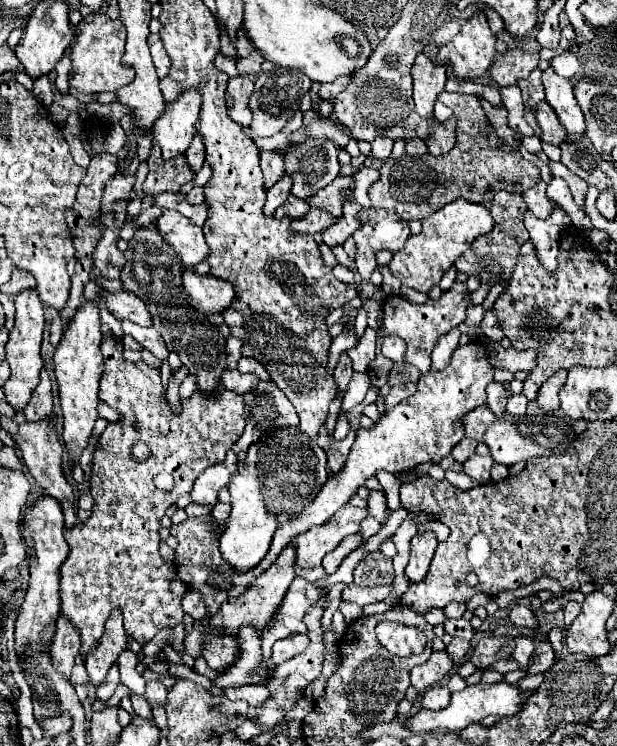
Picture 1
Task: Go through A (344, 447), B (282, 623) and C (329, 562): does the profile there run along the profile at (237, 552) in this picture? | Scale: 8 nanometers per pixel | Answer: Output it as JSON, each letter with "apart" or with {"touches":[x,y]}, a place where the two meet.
{"A":{"touches":[324,452]},"B":"apart","C":"apart"}

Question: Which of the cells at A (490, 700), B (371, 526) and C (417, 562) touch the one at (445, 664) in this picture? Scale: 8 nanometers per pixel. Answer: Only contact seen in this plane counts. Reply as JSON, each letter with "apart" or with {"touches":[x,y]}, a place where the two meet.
{"A":"apart","B":"apart","C":"apart"}

